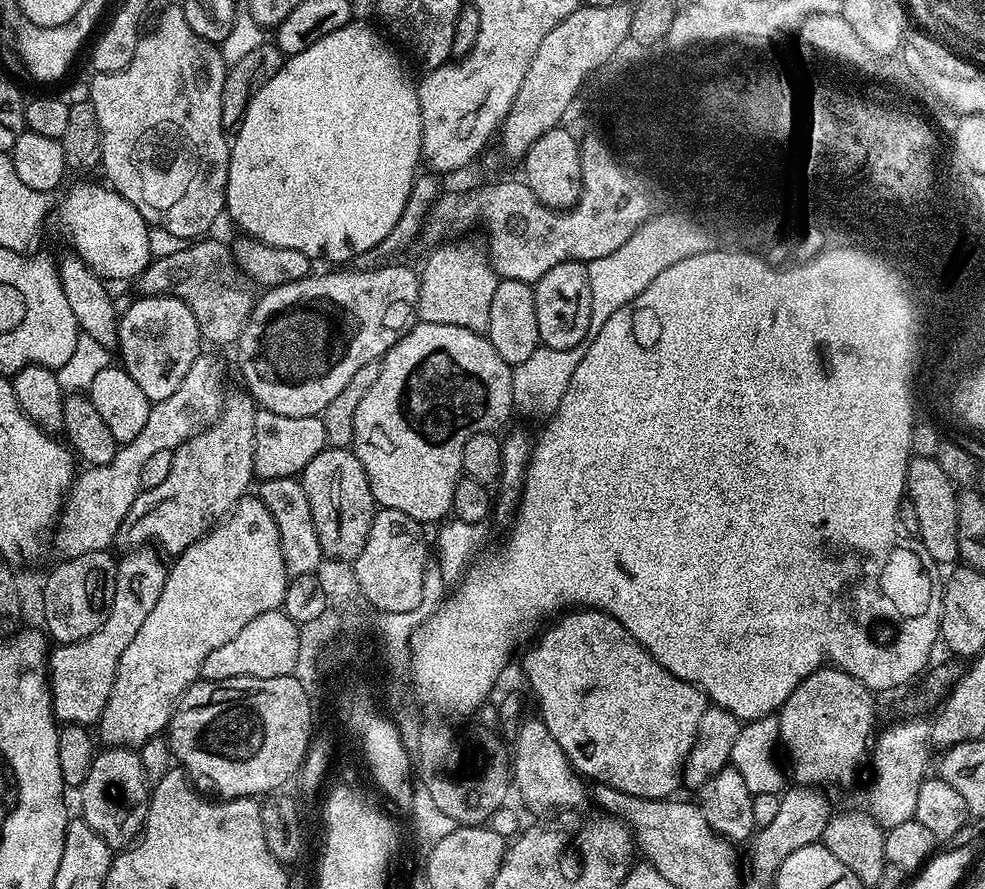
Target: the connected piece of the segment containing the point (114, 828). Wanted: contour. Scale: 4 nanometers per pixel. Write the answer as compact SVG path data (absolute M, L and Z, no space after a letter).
M108 746L97 751L90 774L86 774L86 782L80 785L78 795L79 815L109 848L123 850L129 847L144 830L150 799L150 784L139 751L132 746Z

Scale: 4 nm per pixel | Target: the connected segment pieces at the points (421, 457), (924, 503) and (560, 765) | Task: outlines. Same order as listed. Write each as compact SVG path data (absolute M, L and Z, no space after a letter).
M417 322L394 342L394 346L390 346L390 350L380 360L378 379L374 381L374 386L370 386L370 390L366 390L366 398L362 398L362 402L358 405L358 411L354 414L354 438L350 445L352 451L356 453L358 462L362 462L362 470L366 470L370 490L380 508L402 510L402 514L410 514L410 518L419 520L424 526L428 526L431 520L443 521L451 513L454 502L454 486L459 482L464 470L462 449L465 448L466 442L470 442L470 438L479 432L491 432L499 429L499 424L508 415L513 415L512 369L513 365L502 362L502 358L498 358L498 350L494 350L487 335L462 326L442 326L434 322Z
M917 456L909 460L906 499L918 514L920 544L926 546L926 554L930 554L930 558L938 566L955 565L960 560L957 495L957 485L952 483L946 470L942 470L942 466L938 466L934 458Z
M532 714L520 721L510 772L514 777L515 789L524 797L525 805L532 807L533 804L536 808L576 808L586 800L585 781L566 758L562 746L554 742L554 734L546 730L539 715Z

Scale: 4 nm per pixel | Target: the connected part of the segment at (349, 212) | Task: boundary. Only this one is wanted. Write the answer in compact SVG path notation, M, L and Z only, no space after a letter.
M353 22L351 24L347 24L346 26L342 26L342 30L334 30L334 34L326 34L326 38L322 38L318 42L314 42L314 46L310 46L306 50L302 50L302 54L294 54L293 56L287 57L284 61L284 65L278 70L278 74L274 74L274 78L270 78L270 82L263 84L263 86L252 95L252 99L248 102L248 108L244 112L242 122L240 123L239 128L235 129L234 139L230 144L228 185L226 186L226 194L224 195L226 216L229 216L229 218L241 228L239 231L243 233L243 235L250 236L254 240L261 240L264 244L269 244L270 246L298 250L302 254L311 256L313 261L320 262L320 260L352 260L355 256L360 256L363 252L368 252L371 248L378 247L379 244L391 234L391 232L393 235L393 233L397 231L398 218L402 218L402 210L410 198L412 181L415 180L418 175L418 169L416 169L416 167L421 167L422 164L422 157L420 155L420 151L422 150L422 122L420 121L420 103L416 97L417 85L415 83L411 84L411 82L408 81L408 76L404 73L404 68L400 65L399 58L392 53L393 45L389 43L383 35L381 36L382 37L380 37L374 29L367 28L366 25L359 24L359 22Z

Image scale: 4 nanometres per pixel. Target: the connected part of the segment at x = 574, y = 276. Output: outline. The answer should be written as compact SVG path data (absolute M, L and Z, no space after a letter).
M571 260L546 270L534 285L534 306L538 314L538 334L543 347L554 350L570 350L581 347L589 339L590 278L588 269L581 261Z

